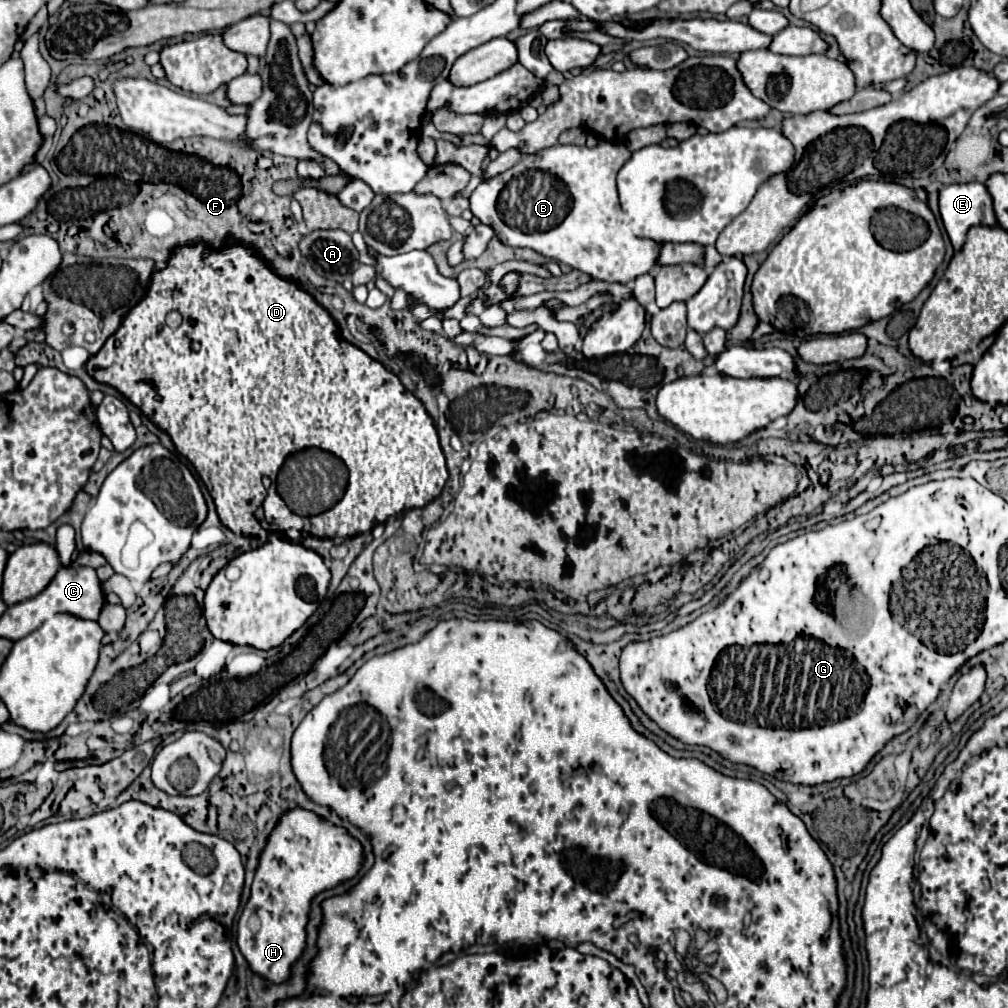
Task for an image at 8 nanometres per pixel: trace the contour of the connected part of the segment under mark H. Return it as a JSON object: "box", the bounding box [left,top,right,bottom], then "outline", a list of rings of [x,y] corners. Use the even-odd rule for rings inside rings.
{"box":[237,810,364,984],"outline":[[[290,810],[290,814],[282,814],[282,822],[274,826],[274,834],[270,834],[270,842],[266,842],[266,850],[262,850],[250,898],[237,924],[238,948],[248,960],[252,972],[272,984],[286,982],[292,974],[292,964],[306,950],[306,926],[310,920],[312,900],[320,892],[332,890],[338,884],[352,880],[362,864],[364,848],[344,826],[326,822],[324,818],[318,818],[318,814],[314,814],[312,810]]]}

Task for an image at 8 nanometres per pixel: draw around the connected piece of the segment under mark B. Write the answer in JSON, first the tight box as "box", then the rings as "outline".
{"box":[470,140,660,280],"outline":[[[606,140],[592,148],[564,144],[550,146],[534,156],[522,158],[518,164],[498,174],[490,182],[480,182],[480,186],[470,196],[470,210],[482,224],[494,228],[502,244],[512,248],[532,248],[534,252],[558,264],[582,270],[598,280],[634,280],[656,264],[660,244],[650,242],[648,238],[638,238],[634,234],[632,218],[622,210],[618,194],[618,170],[630,158],[630,154],[632,152],[624,144],[612,144]]]}

